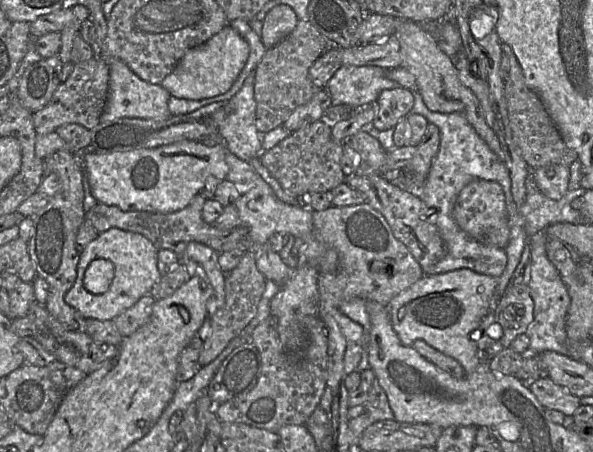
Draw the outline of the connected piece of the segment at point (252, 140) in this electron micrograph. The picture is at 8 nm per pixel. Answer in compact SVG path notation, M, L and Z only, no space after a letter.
M255 70L245 79L242 88L229 101L230 114L219 127L219 136L227 149L242 160L260 158L261 135L255 125Z

